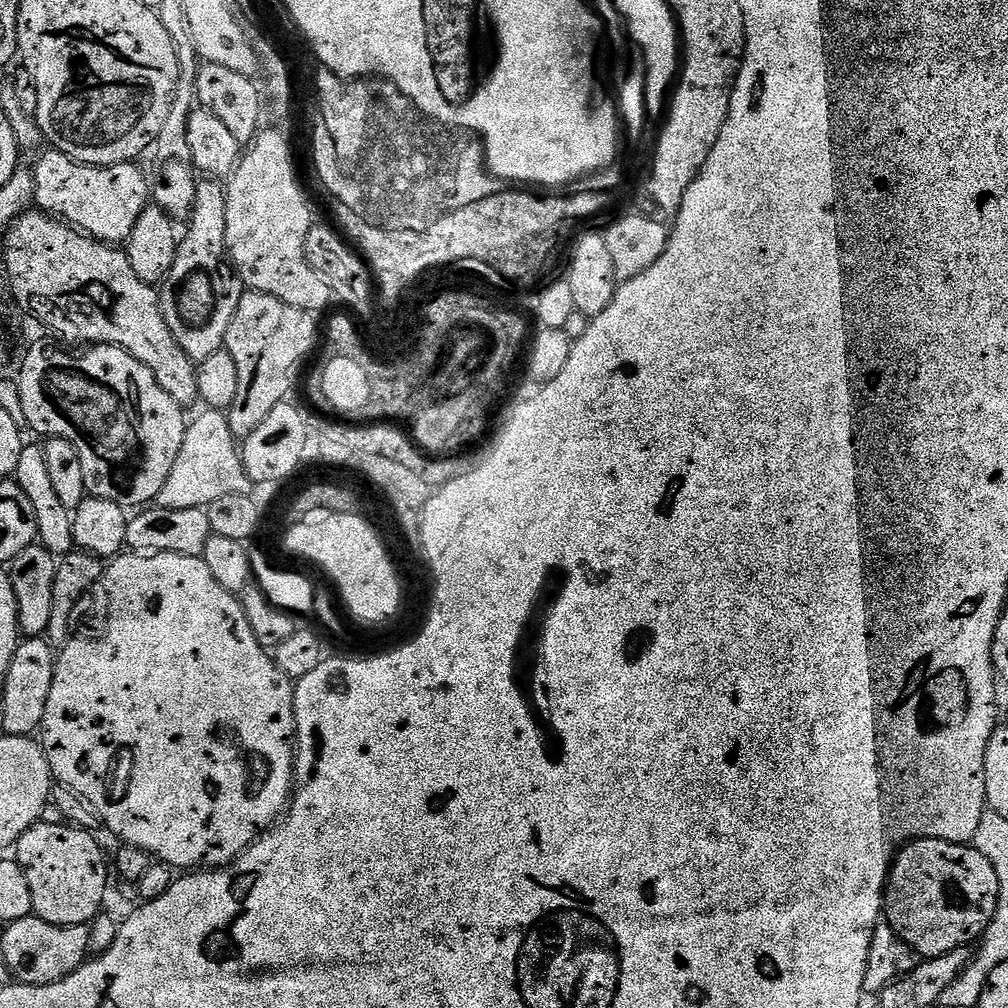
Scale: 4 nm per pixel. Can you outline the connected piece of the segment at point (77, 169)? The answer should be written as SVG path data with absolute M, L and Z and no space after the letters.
M51 154L44 156L36 164L35 203L42 206L43 211L63 218L71 227L83 230L93 238L99 238L106 244L120 246L125 243L126 237L132 232L134 222L140 217L140 211L150 203L150 185L147 175L135 167L135 163L110 164L106 170L101 170L95 164L77 164L69 156Z

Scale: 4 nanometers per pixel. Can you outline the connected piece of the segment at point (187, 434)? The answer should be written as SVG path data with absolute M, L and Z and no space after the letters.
M205 409L185 427L182 449L166 485L155 498L157 507L166 509L206 508L215 499L229 494L255 495L255 484L244 471L238 442L230 430L228 417L219 409Z

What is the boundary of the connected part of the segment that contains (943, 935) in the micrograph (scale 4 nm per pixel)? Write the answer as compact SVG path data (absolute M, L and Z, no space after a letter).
M913 840L905 844L892 861L892 871L884 889L883 915L892 929L919 956L931 958L971 945L971 940L972 943L979 941L994 918L999 897L998 874L990 858L986 858L976 847L953 844L950 840Z

